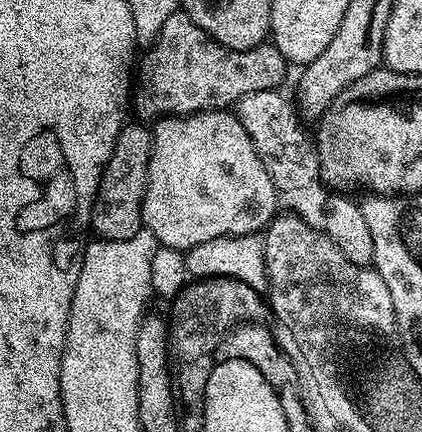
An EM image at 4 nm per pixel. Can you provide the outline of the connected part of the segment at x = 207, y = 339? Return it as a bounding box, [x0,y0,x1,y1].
[167,277,270,404]

